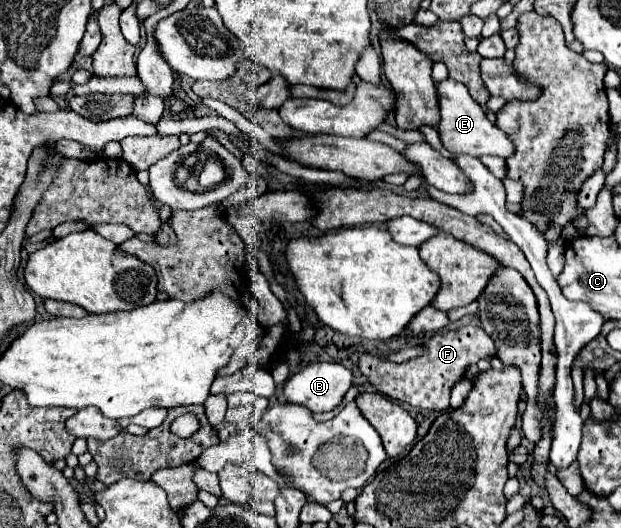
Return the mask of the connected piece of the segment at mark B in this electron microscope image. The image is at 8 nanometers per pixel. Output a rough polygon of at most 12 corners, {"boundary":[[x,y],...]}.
{"boundary":[[317,362],[283,384],[287,402],[329,412],[353,374],[337,362]]}

